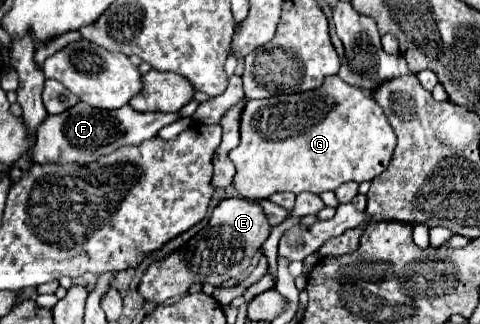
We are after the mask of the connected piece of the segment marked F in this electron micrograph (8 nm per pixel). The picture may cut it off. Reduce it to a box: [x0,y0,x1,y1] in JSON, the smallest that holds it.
[32,102,182,164]

